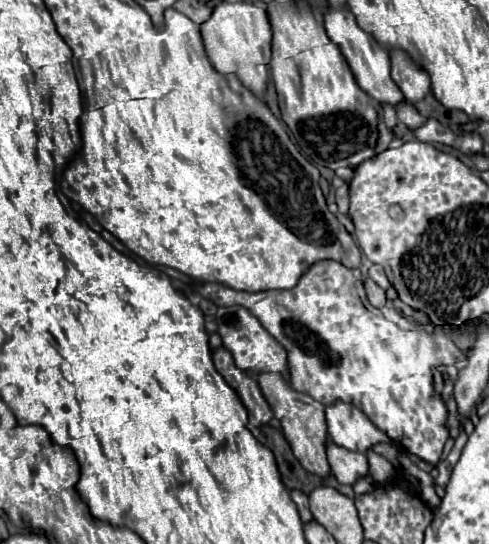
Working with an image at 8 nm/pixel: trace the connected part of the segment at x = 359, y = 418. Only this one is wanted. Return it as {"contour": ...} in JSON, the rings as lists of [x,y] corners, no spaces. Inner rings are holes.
{"contour":[[[336,402],[334,406],[326,406],[326,422],[330,440],[352,452],[364,454],[378,442],[388,442],[388,436],[352,404]]]}

